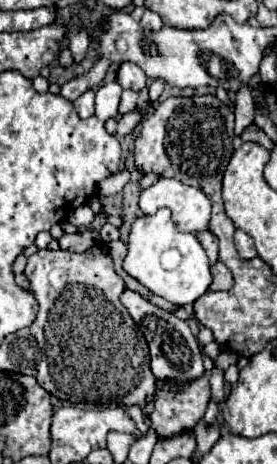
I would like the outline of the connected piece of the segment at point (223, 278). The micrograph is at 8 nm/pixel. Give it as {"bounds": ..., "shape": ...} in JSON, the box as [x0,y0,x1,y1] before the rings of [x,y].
{"bounds":[208,260,234,292],"shape":[[[218,260],[214,266],[212,266],[212,276],[214,276],[214,282],[210,284],[208,292],[216,292],[216,290],[230,290],[234,286],[234,278],[232,278],[232,272]]]}

